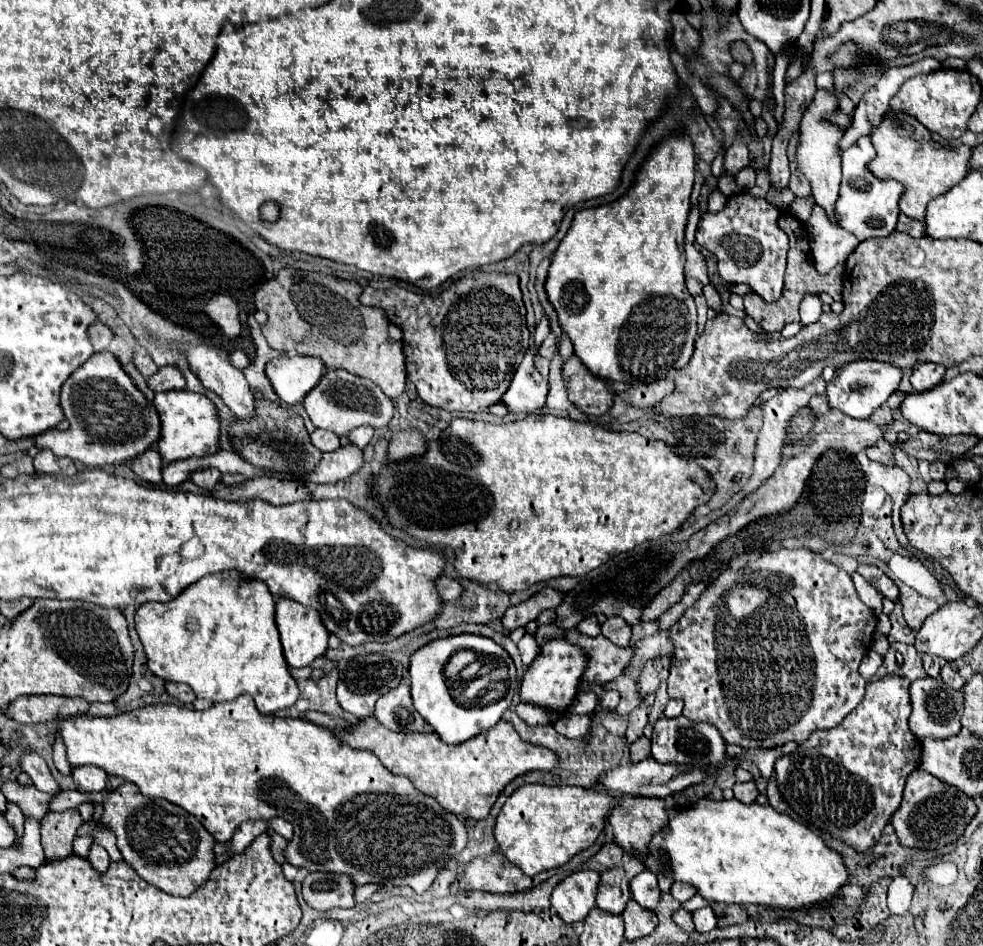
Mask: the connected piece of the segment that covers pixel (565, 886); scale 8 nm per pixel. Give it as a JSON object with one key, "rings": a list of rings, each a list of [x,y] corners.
{"rings":[[[581,871],[565,877],[551,893],[551,907],[565,923],[583,921],[595,907],[599,891],[599,871]]]}

